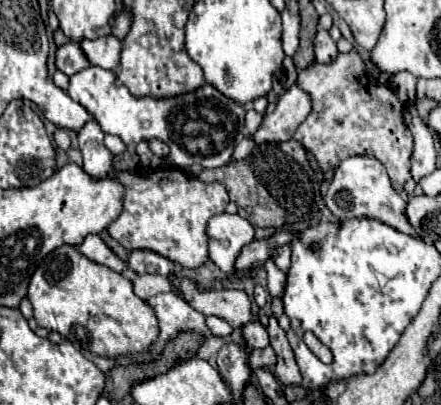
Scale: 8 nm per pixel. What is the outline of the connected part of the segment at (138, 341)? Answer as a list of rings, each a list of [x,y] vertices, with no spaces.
[[[63,244],[55,248],[51,254],[47,254],[43,264],[37,266],[29,280],[27,298],[33,304],[33,318],[41,328],[49,332],[59,332],[63,338],[79,342],[83,350],[97,356],[117,358],[119,354],[147,350],[151,342],[157,338],[157,318],[153,310],[133,294],[133,284],[121,274],[113,272],[111,268],[91,262],[75,246]]]

